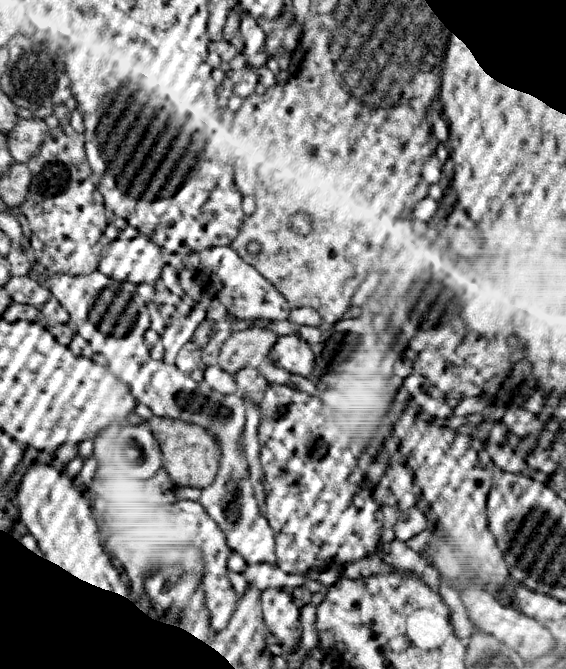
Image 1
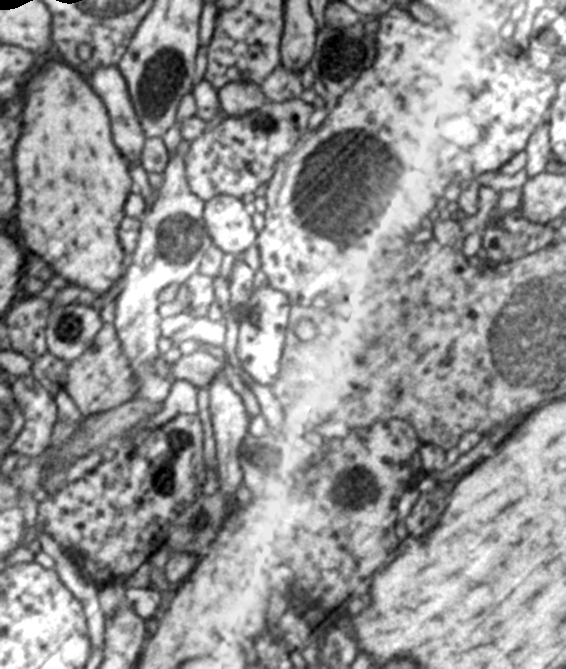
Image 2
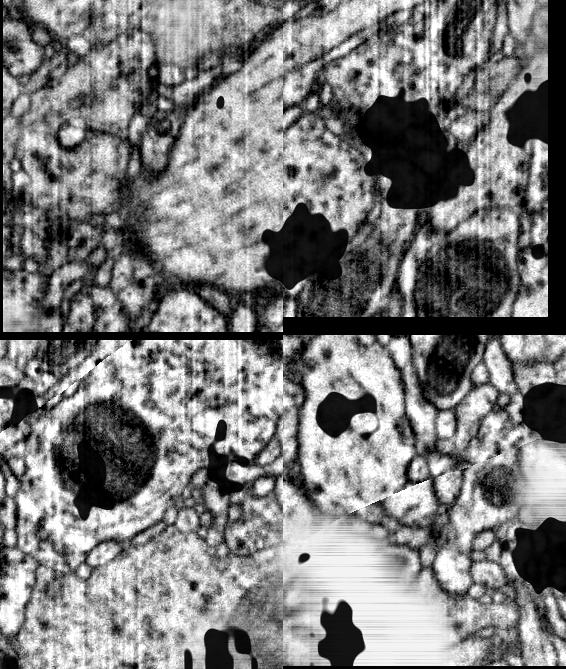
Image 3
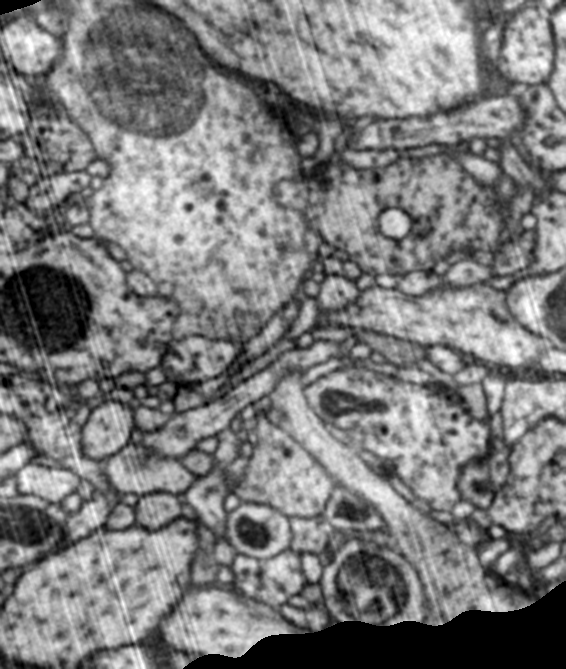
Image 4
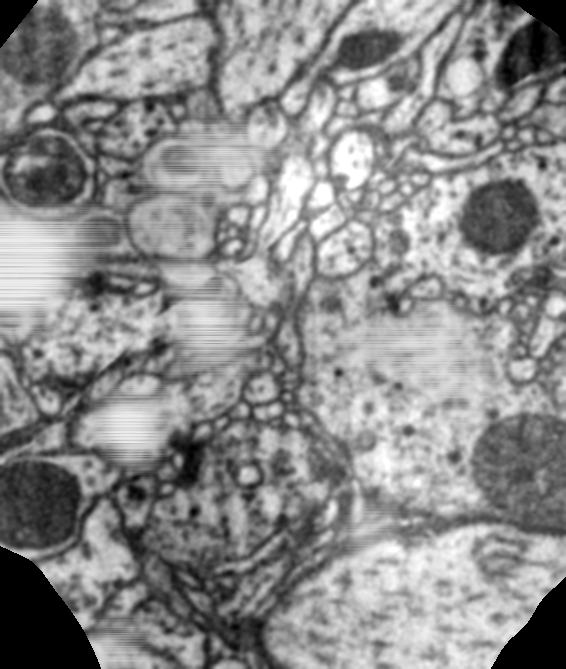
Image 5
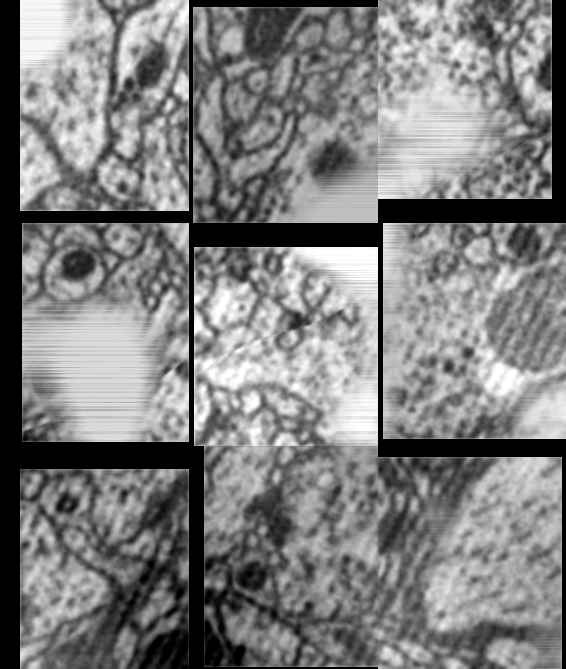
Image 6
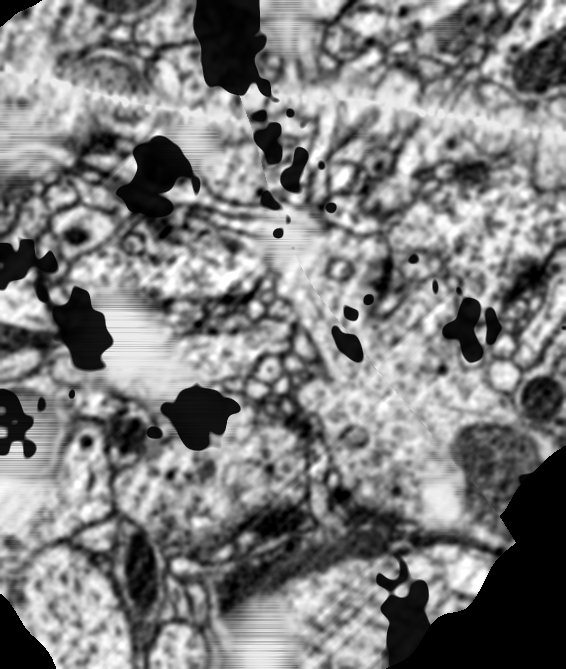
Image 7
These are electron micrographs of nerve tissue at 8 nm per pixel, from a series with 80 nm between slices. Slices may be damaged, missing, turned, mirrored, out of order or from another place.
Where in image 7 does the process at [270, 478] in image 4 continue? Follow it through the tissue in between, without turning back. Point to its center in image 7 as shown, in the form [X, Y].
[251, 176]

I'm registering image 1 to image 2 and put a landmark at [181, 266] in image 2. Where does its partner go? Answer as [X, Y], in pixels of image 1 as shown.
[138, 321]

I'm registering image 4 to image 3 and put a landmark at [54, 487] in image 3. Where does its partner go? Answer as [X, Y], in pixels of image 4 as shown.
[93, 349]

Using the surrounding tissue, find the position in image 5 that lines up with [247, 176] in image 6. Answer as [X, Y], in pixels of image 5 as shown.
[422, 170]

